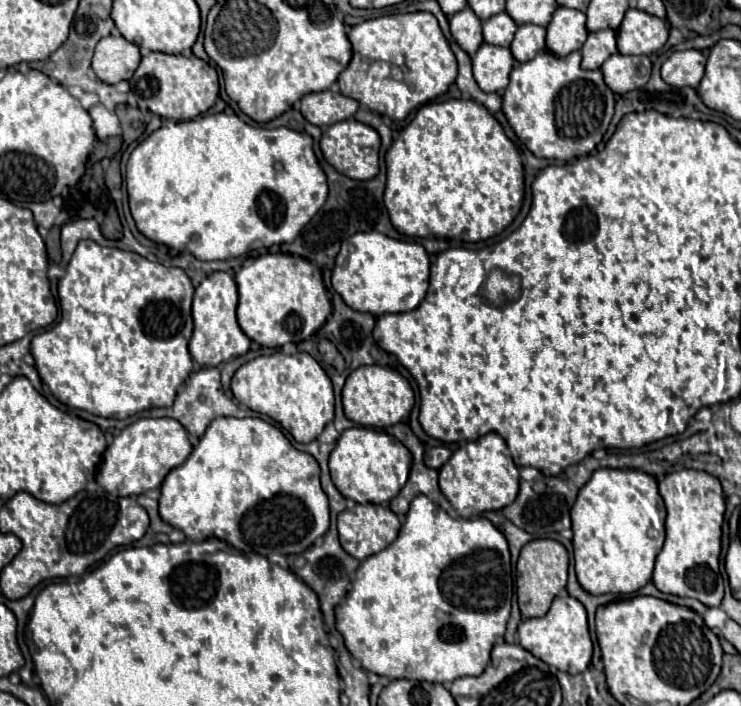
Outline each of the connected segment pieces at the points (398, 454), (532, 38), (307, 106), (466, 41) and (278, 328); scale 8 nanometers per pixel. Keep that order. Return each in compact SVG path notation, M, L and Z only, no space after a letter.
M349 428L345 430L335 450L329 456L329 470L331 480L335 482L337 490L359 504L383 504L395 498L403 484L407 482L411 468L411 454L409 450L391 434L377 432L371 428Z
M523 24L515 32L515 38L511 42L511 54L517 62L527 62L535 58L537 52L545 50L545 28Z
M317 92L301 98L301 114L315 126L329 126L351 118L359 108L359 102L339 92Z
M465 8L461 12L457 12L451 20L451 36L455 38L455 42L459 42L459 46L463 46L463 50L467 50L467 54L475 54L477 48L483 44L483 32L481 32L481 20L475 16L475 12L471 8Z
M266 253L253 258L235 274L237 282L237 322L241 330L261 346L277 348L285 342L303 342L323 326L331 314L321 268L301 256Z

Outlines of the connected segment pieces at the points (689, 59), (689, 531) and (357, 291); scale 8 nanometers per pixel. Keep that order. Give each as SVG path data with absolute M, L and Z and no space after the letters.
M699 50L673 52L661 66L661 78L675 88L697 88L705 72L705 56Z
M679 470L667 474L659 482L659 494L667 508L665 544L653 568L653 584L657 590L689 596L705 606L719 606L723 600L723 578L719 574L721 526L725 514L725 496L721 482L699 470Z
M377 230L359 232L343 242L331 272L331 284L353 310L373 316L411 312L427 294L429 256L421 244L393 240Z

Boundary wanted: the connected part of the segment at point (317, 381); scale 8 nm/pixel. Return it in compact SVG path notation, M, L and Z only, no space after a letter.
M275 352L271 356L259 356L243 364L233 380L231 390L237 402L249 406L255 412L267 414L279 422L297 442L315 440L325 424L333 420L333 386L323 368L309 354L287 356Z

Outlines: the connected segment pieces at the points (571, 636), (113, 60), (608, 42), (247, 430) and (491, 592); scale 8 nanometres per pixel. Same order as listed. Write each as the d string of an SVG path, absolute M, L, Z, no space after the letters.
M557 596L543 618L525 618L519 624L519 642L525 650L535 654L535 658L543 660L549 666L555 666L567 674L579 674L591 664L593 642L589 636L587 614L579 600L571 596Z
M107 36L99 40L93 54L93 70L101 82L117 84L129 80L139 66L139 48L123 36Z
M599 30L599 32L591 32L587 42L581 48L583 60L581 66L585 70L599 70L601 64L617 52L615 46L615 30Z
M215 418L215 422L211 422L211 426L207 426L203 438L193 448L189 458L181 466L173 468L165 476L165 480L161 484L161 496L159 496L159 516L163 518L163 522L167 522L173 528L181 530L193 542L207 540L207 538L215 536L219 540L229 542L231 546L235 546L241 552L255 552L255 554L261 554L261 556L277 552L277 554L285 554L287 556L287 554L301 554L317 538L321 538L327 532L327 526L329 526L329 502L327 502L325 492L321 490L319 464L315 462L315 458L311 454L305 454L305 452L299 452L297 448L293 448L291 442L283 436L283 432L277 426L273 426L273 424L269 424L269 422L261 420L261 418Z
M419 494L413 498L407 518L399 530L399 536L381 552L365 558L361 566L357 568L357 580L353 580L351 592L335 606L335 628L343 636L345 648L349 654L361 662L363 670L387 676L391 680L407 678L407 680L427 680L427 682L453 682L455 678L461 676L479 676L487 662L489 662L489 652L497 640L497 636L505 634L505 626L509 620L509 610L511 610L511 592L513 592L513 582L511 582L511 558L509 558L509 548L507 540L503 534L487 520L487 518L451 518L445 510L435 506L427 496Z

